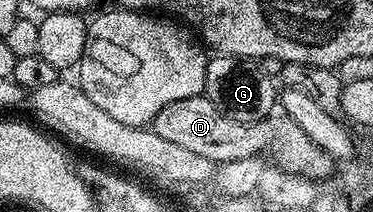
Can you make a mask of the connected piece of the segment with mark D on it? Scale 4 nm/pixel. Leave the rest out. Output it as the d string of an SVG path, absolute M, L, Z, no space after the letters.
M206 95L193 98L181 98L181 102L169 102L161 114L153 121L153 130L161 134L169 142L186 146L204 158L214 160L216 165L223 165L230 160L262 156L275 144L274 163L285 171L295 173L299 178L326 178L332 175L333 161L326 156L309 137L290 118L282 114L272 114L265 120L258 120L252 124L233 122L213 102L207 100Z

